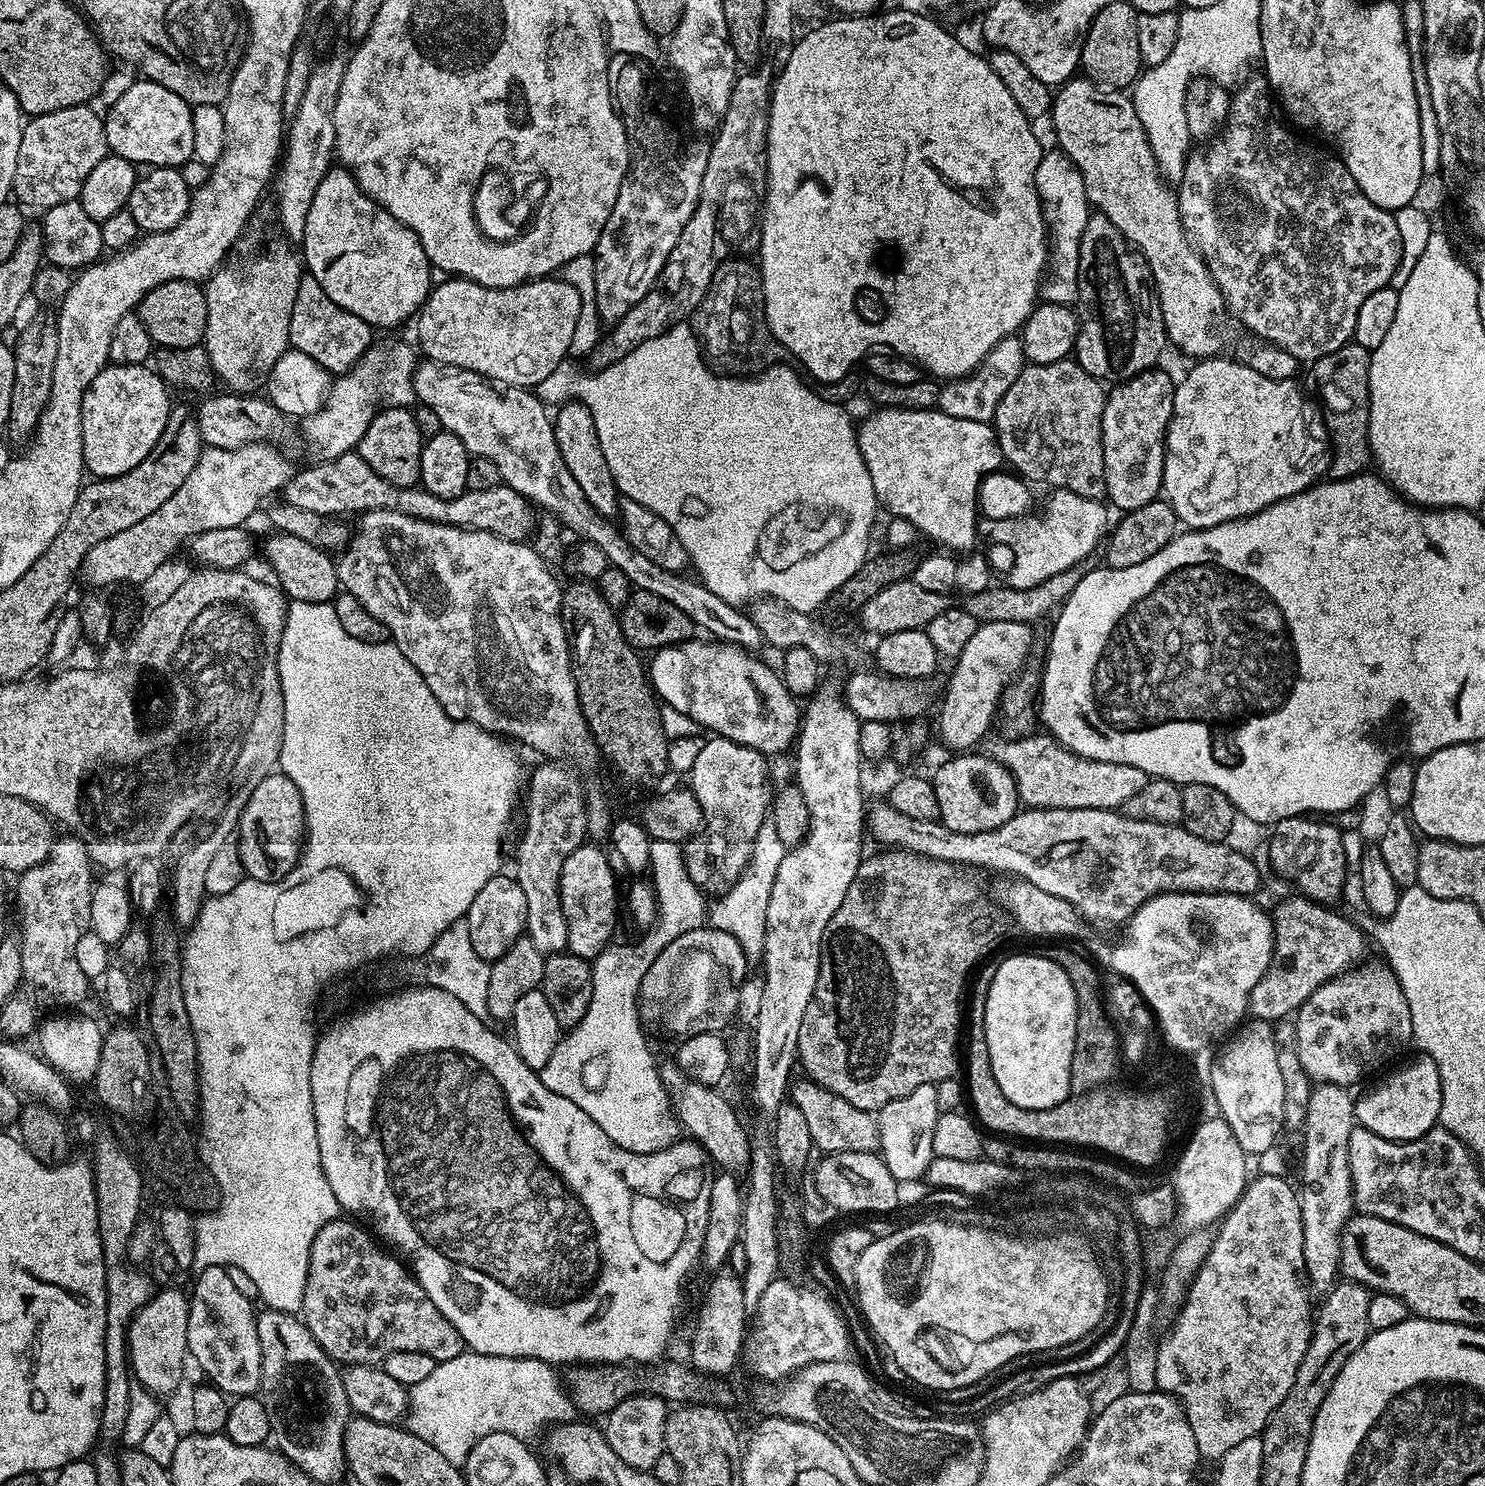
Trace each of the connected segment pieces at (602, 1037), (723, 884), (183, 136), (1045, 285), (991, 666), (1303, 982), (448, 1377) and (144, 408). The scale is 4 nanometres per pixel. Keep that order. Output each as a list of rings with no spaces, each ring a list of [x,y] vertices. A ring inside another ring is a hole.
[[[605,950],[599,952],[596,959],[591,961],[592,966],[592,993],[590,1006],[586,1006],[586,1014],[578,1026],[571,1029],[561,1039],[560,1045],[550,1056],[550,1062],[539,1069],[540,1081],[554,1094],[562,1094],[562,1098],[570,1098],[578,1110],[586,1110],[594,1122],[617,1144],[622,1150],[630,1150],[634,1154],[650,1154],[661,1152],[677,1139],[676,1132],[668,1128],[664,1121],[664,1111],[669,1111],[670,1097],[660,1080],[658,1060],[652,1057],[647,1048],[648,1040],[644,1037],[645,1025],[640,1018],[638,995],[640,992],[639,967],[632,968],[628,960],[620,952]]]
[[[713,735],[699,751],[690,773],[690,791],[696,795],[704,815],[702,834],[683,845],[686,868],[690,878],[705,894],[725,894],[746,870],[751,860],[752,844],[758,828],[770,812],[769,761],[763,752],[750,746]],[[712,776],[712,797],[704,793],[704,787]]]
[[[136,78],[136,81],[117,98],[112,109],[104,116],[104,129],[108,142],[109,153],[113,156],[126,158],[137,166],[151,166],[153,168],[179,168],[187,160],[194,157],[194,118],[193,105],[187,104],[174,90],[166,90],[153,80]]]
[[[1048,150],[1038,162],[1036,189],[1044,208],[1044,222],[1050,233],[1050,255],[1046,275],[1040,285],[1039,299],[1050,304],[1072,306],[1078,298],[1080,243],[1090,215],[1086,186],[1082,182],[1082,174],[1078,174],[1078,166],[1070,162],[1065,152]]]
[[[983,621],[977,625],[974,634],[956,656],[956,666],[950,676],[938,716],[938,730],[941,740],[954,752],[966,752],[985,736],[997,715],[999,702],[1005,689],[1023,671],[1026,658],[1032,646],[1031,625],[1020,622]]]
[[[1303,894],[1295,895],[1286,897],[1270,912],[1274,934],[1272,965],[1254,986],[1248,1003],[1249,1013],[1257,1020],[1275,1022],[1291,1017],[1318,986],[1357,967],[1368,952],[1368,940],[1354,921]]]
[[[466,1350],[455,1358],[439,1361],[427,1378],[409,1387],[406,1427],[416,1437],[423,1438],[430,1446],[434,1446],[442,1458],[456,1467],[461,1467],[470,1450],[489,1434],[514,1434],[518,1439],[530,1442],[548,1427],[573,1423],[577,1419],[576,1404],[555,1372],[557,1371],[551,1365],[540,1359],[486,1355]]]
[[[111,362],[104,365],[82,398],[84,466],[93,477],[126,474],[154,450],[174,407],[173,401],[168,401],[168,392],[169,385],[151,367]]]

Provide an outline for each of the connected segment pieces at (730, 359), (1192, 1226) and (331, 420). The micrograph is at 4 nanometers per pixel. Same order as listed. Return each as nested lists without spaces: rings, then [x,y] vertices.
[[[751,259],[723,260],[706,298],[690,317],[695,343],[702,349],[708,367],[721,376],[747,378],[781,363],[785,355],[764,317],[764,280],[759,267],[748,260]]]
[[[1222,1118],[1201,1119],[1194,1129],[1199,1136],[1192,1141],[1191,1148],[1179,1153],[1180,1161],[1170,1181],[1170,1187],[1176,1193],[1178,1224],[1184,1230],[1204,1230],[1215,1225],[1240,1201],[1240,1195],[1250,1183],[1249,1157],[1242,1146],[1238,1146],[1238,1138],[1234,1138],[1234,1130],[1230,1130],[1226,1121]]]
[[[380,342],[373,343],[371,348],[367,348],[364,351],[364,356],[353,368],[348,369],[347,372],[339,373],[331,381],[331,391],[328,393],[328,399],[324,405],[316,413],[303,417],[303,439],[309,440],[321,452],[321,457],[341,456],[353,451],[359,445],[362,434],[366,434],[366,426],[370,424],[381,408],[408,408],[415,405],[417,398],[412,376],[416,372],[418,352],[413,345],[412,348],[408,344],[400,344],[397,348],[391,348],[388,344],[380,345]]]

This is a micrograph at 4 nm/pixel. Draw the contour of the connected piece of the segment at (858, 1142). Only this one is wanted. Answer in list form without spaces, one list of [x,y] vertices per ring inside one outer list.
[[[807,1078],[795,1079],[789,1087],[789,1101],[803,1113],[809,1127],[813,1145],[820,1152],[876,1152],[879,1149],[875,1117],[866,1111],[851,1106],[841,1096],[827,1091],[820,1084]]]

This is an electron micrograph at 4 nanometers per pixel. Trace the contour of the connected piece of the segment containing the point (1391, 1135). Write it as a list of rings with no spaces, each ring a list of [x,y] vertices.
[[[1417,1055],[1417,1060],[1401,1066],[1392,1072],[1373,1092],[1355,1101],[1357,1125],[1374,1134],[1378,1138],[1386,1138],[1394,1142],[1410,1142],[1422,1138],[1440,1122],[1442,1110],[1442,1083],[1438,1067],[1432,1057]]]

